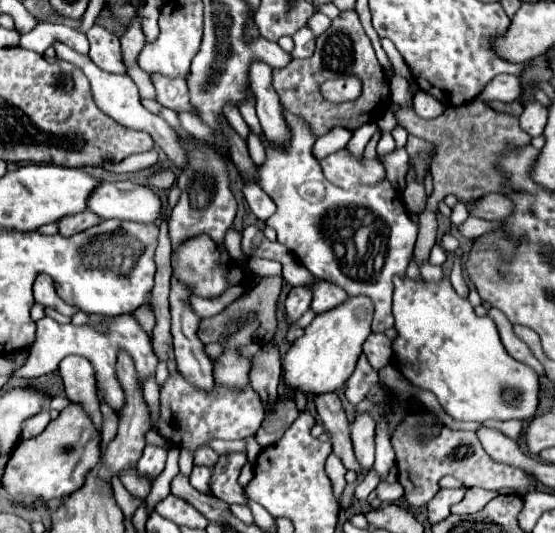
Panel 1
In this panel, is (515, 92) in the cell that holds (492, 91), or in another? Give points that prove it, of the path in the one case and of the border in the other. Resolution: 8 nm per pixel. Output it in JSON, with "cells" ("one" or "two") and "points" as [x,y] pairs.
{"cells":"one","points":[[504,92]]}

